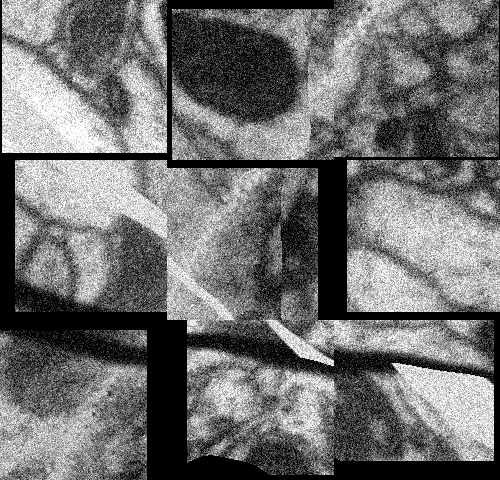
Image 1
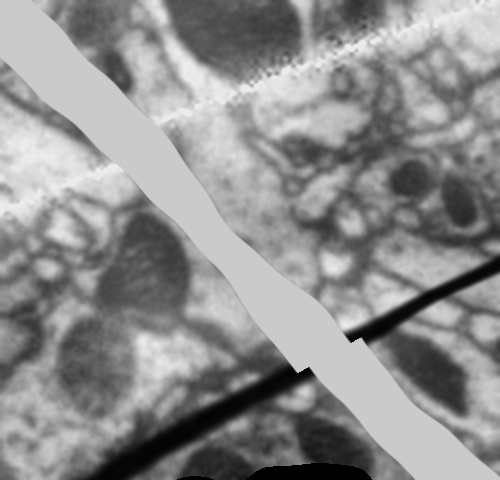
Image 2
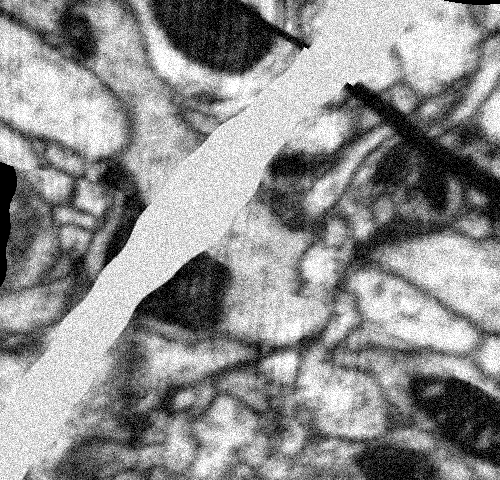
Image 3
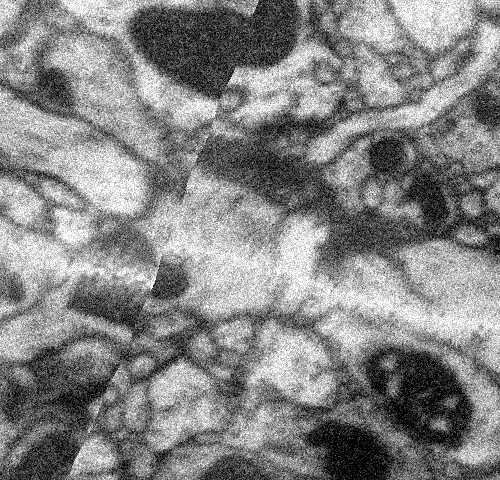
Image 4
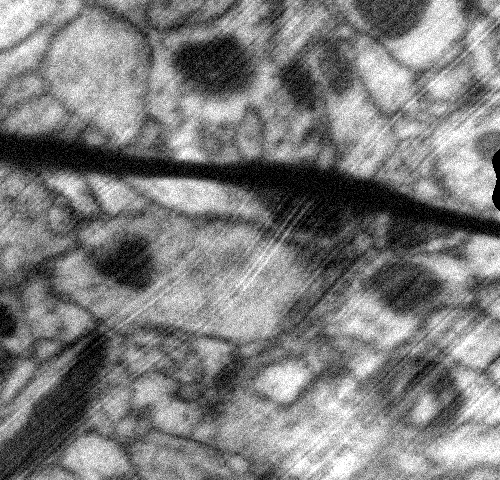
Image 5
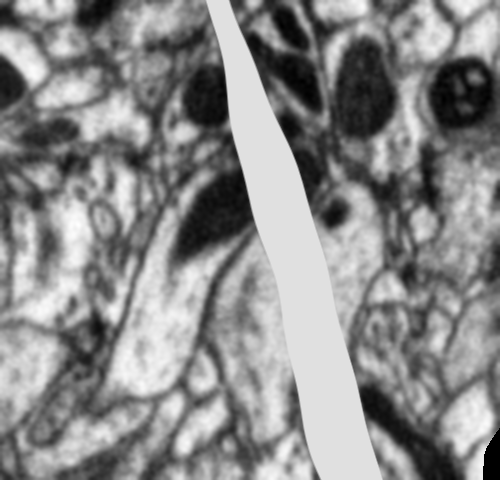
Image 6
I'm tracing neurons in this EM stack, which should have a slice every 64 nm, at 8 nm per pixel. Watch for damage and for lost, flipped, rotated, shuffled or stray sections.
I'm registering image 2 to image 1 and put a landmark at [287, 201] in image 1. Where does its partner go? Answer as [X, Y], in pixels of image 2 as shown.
[314, 218]

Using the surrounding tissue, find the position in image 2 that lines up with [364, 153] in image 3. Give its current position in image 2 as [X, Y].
[375, 158]

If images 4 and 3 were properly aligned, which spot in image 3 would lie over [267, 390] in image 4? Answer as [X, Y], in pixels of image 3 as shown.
[306, 424]

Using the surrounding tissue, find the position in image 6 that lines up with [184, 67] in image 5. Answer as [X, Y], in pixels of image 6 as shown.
[43, 285]

